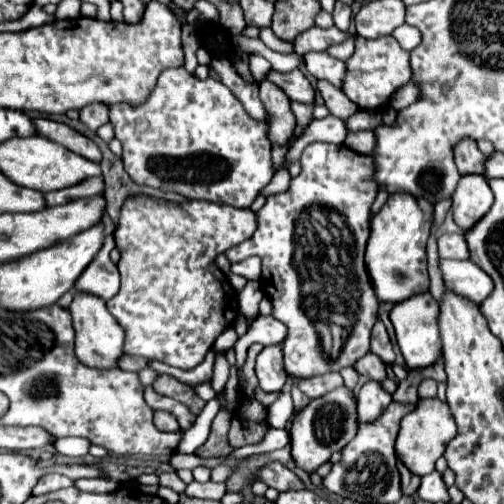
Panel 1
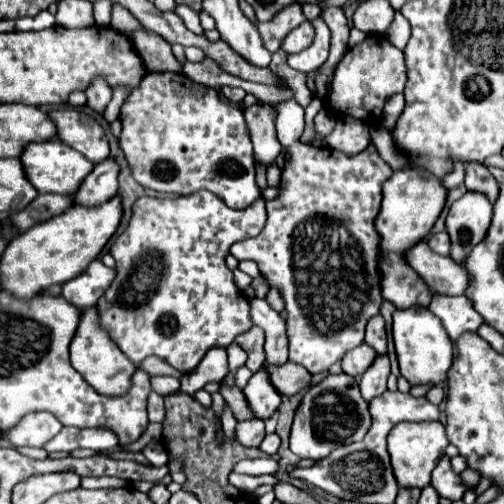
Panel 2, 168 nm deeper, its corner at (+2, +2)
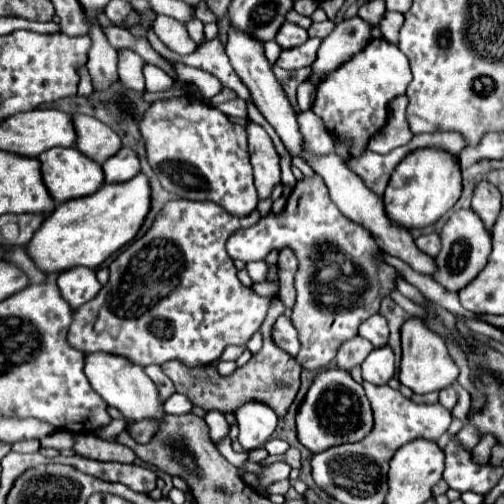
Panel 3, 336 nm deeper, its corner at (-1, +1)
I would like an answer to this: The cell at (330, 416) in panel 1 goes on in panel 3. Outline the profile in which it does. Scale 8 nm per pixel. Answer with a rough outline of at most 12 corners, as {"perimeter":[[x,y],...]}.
{"perimeter":[[319,371],[297,413],[311,453],[361,441],[373,413],[363,385]]}

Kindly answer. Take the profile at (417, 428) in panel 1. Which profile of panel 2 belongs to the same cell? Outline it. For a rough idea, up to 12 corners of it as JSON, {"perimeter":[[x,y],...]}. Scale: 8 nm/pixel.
{"perimeter":[[442,422],[388,434],[400,488],[426,488],[448,446]]}

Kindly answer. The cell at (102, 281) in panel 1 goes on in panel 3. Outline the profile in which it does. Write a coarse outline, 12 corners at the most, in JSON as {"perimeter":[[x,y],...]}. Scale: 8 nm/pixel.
{"perimeter":[[95,269],[59,273],[57,285],[73,309],[103,287]]}

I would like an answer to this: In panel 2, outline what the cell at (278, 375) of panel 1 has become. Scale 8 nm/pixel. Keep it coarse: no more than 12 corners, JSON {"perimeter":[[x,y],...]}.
{"perimeter":[[260,368],[242,390],[258,420],[272,418],[282,398]]}

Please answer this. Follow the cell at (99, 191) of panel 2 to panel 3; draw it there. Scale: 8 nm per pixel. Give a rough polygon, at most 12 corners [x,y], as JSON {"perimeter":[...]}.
{"perimeter":[[121,147],[103,163],[105,183],[125,183],[139,173],[139,159]]}

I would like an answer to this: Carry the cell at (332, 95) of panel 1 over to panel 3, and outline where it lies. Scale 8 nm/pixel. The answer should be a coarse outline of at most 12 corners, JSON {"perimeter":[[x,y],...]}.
{"perimeter":[[327,19],[313,23],[307,31],[311,38],[325,39],[335,21]]}

